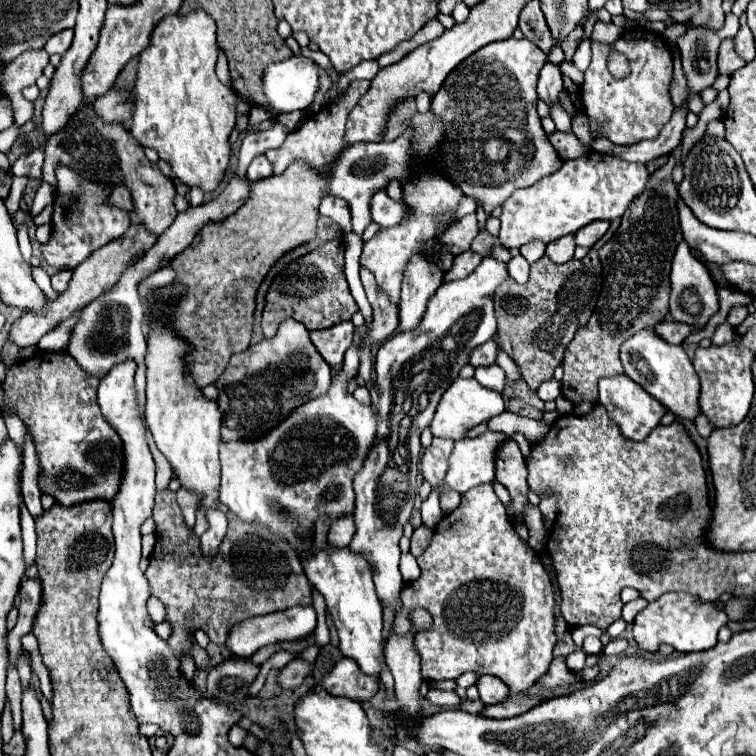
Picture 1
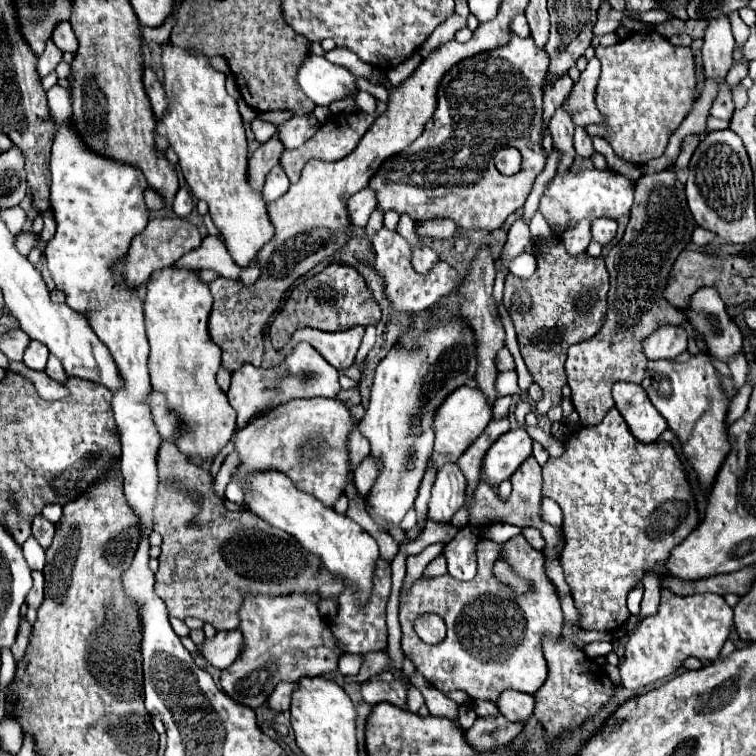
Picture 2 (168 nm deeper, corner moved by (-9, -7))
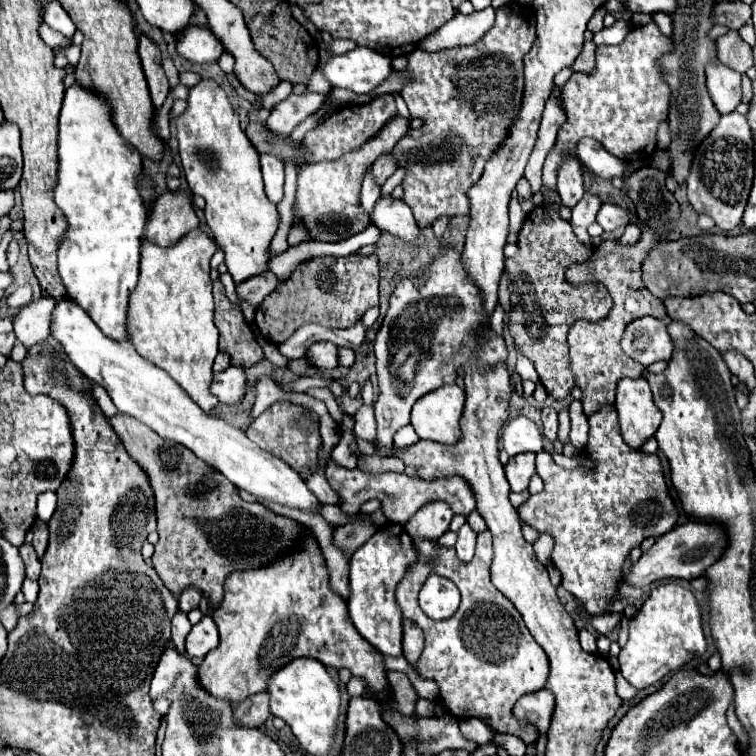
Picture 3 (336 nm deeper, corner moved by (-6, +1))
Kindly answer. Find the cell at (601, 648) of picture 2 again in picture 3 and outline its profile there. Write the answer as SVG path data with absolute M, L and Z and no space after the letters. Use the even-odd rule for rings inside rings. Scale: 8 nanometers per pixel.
M580 629L580 631L578 631L578 637L580 637L580 645L582 645L582 649L584 649L586 653L596 653L596 637L594 637L590 631Z

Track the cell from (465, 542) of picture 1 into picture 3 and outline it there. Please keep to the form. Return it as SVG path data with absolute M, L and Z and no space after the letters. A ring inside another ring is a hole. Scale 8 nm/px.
M484 531L478 535L476 553L474 553L474 559L470 563L458 561L453 547L444 547L438 543L432 543L432 541L422 541L422 539L414 539L414 547L420 553L420 561L408 569L406 577L400 581L400 585L396 589L396 599L398 599L398 605L404 613L404 619L412 619L414 623L418 623L426 635L424 651L416 663L410 663L410 667L422 679L436 681L436 685L440 689L440 701L456 719L476 717L476 719L486 721L492 729L496 729L500 733L510 733L510 735L520 737L524 743L534 743L538 739L538 727L534 727L532 723L514 719L512 707L522 695L534 693L534 691L540 691L542 687L546 687L548 659L546 659L546 653L538 647L538 643L530 635L530 631L526 629L526 625L522 625L522 617L520 617L518 609L512 603L508 603L508 599L490 581L490 559L492 559L492 535L490 535L490 531ZM432 569L438 575L454 581L462 593L460 609L454 613L454 617L444 619L444 621L430 619L428 615L422 613L422 609L418 605L418 593L420 593L420 589L422 589L422 585L424 585L424 581Z

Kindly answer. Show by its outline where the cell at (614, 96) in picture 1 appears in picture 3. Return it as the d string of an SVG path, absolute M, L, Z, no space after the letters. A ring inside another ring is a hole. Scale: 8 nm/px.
M652 21L648 25L634 27L620 45L600 45L596 49L596 73L582 75L572 73L568 83L560 87L560 103L566 111L566 123L558 129L554 149L544 161L542 185L556 189L556 175L562 159L576 157L584 171L584 187L590 187L592 179L586 166L576 153L576 145L582 137L600 141L612 155L624 161L646 161L656 151L656 131L668 117L670 87L662 81L658 69L658 57L670 51L670 37L658 31Z

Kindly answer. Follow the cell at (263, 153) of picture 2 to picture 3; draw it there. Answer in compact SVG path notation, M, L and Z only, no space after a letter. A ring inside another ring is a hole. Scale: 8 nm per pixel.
M304 91L300 95L292 93L282 103L278 103L278 107L272 109L272 115L268 117L266 125L274 135L290 135L292 129L308 115L316 113L324 101L326 97L320 93L312 91Z

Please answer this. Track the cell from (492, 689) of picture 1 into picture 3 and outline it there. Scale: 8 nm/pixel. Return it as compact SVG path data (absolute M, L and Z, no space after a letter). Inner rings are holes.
M546 689L538 691L538 693L528 693L528 695L520 697L514 705L514 715L518 719L530 721L542 733L548 731L548 727L550 727L552 711L554 711L554 695L550 695L550 691L546 691Z

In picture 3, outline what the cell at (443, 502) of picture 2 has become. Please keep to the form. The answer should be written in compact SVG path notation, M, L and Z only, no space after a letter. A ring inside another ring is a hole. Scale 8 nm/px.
M428 503L422 511L416 511L404 527L410 537L438 541L448 531L452 515L454 513L446 503Z

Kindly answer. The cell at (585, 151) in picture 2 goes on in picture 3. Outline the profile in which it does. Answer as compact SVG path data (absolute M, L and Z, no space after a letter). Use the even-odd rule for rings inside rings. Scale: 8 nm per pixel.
M582 139L578 143L578 155L580 159L586 163L586 167L602 177L602 179L614 179L614 177L622 177L628 169L628 163L610 155L598 141L594 139Z

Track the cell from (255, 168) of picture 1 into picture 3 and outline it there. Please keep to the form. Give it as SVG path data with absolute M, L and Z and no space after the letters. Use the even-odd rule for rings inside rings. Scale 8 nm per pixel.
M260 155L264 189L272 203L280 203L284 195L284 163L274 155Z

